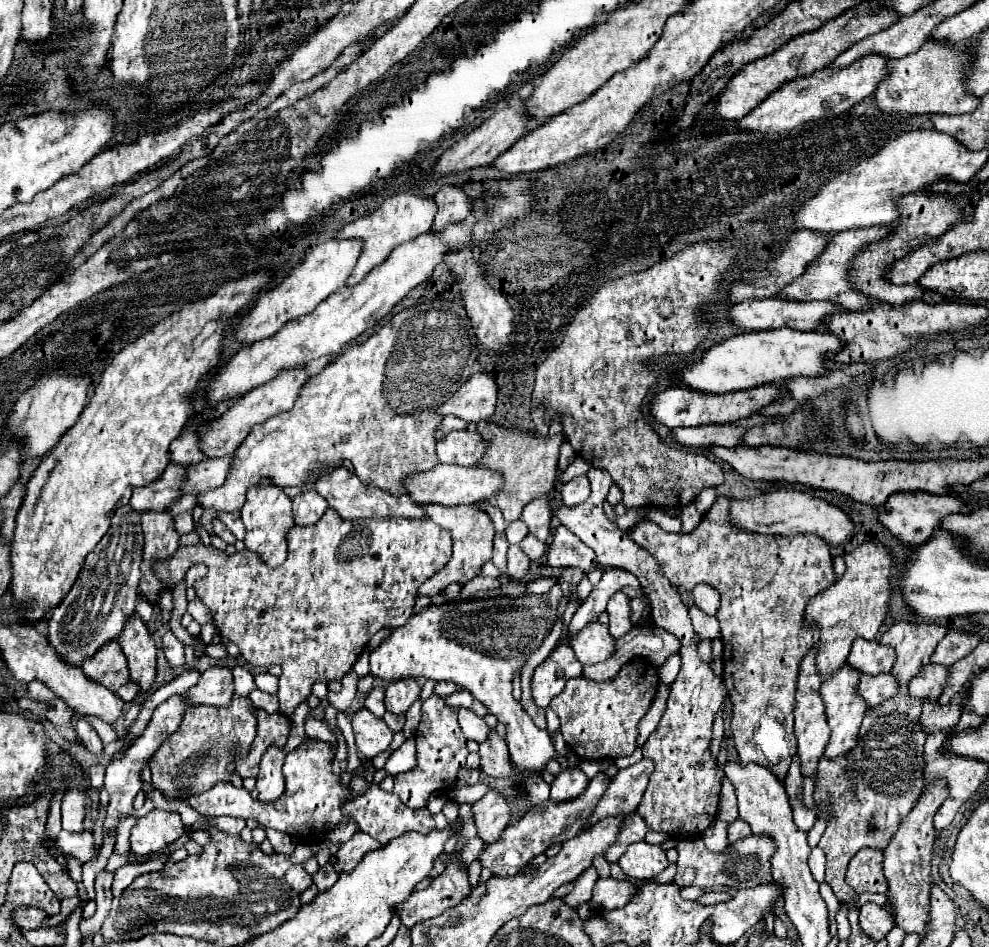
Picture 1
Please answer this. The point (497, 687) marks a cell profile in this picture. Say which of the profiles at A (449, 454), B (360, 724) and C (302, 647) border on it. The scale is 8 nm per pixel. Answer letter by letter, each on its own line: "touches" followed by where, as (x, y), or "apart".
A: apart
B: apart
C: touches (404, 622)

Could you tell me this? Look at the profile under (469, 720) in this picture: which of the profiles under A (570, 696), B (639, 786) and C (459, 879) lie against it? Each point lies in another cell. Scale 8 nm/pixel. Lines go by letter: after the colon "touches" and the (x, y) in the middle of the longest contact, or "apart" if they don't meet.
A: apart
B: apart
C: apart

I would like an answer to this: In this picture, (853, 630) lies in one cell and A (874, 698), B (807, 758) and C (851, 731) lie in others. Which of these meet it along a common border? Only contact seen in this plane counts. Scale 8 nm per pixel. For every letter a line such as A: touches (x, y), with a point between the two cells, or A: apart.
A: apart
B: touches (815, 665)
C: touches (834, 672)

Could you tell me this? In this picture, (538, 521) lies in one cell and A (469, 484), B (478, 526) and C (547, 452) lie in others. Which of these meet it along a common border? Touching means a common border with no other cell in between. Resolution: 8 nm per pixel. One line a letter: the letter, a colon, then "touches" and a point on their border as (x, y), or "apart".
A: apart
B: apart
C: touches (531, 501)

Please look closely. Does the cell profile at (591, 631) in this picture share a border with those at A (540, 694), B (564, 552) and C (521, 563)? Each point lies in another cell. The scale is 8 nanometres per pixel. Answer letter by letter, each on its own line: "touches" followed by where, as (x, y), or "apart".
A: touches (574, 654)
B: apart
C: apart

